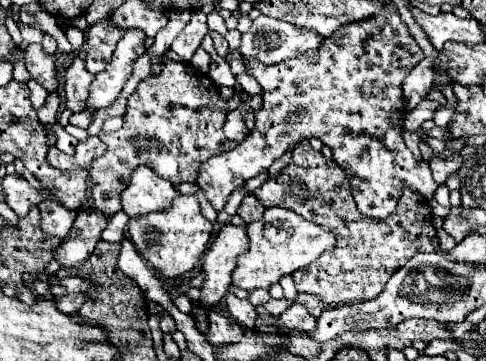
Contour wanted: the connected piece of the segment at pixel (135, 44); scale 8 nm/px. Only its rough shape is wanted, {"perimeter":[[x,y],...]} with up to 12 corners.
{"perimeter":[[131,28],[111,64],[93,80],[89,108],[107,108],[123,90],[145,32]]}

